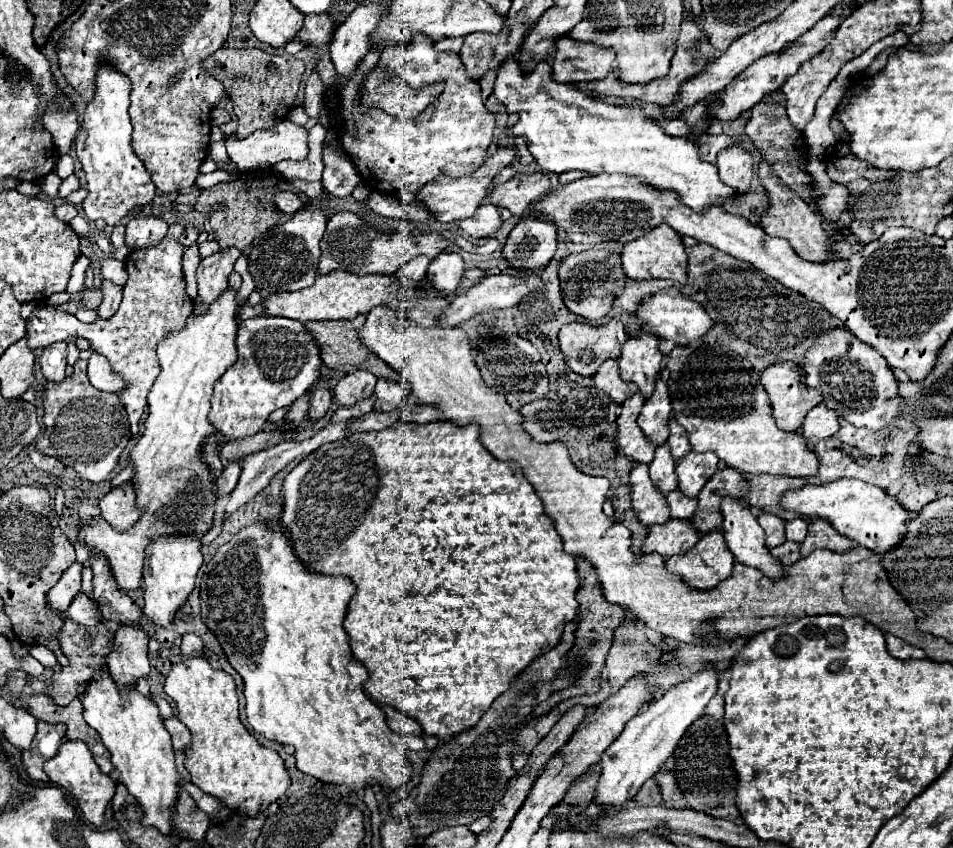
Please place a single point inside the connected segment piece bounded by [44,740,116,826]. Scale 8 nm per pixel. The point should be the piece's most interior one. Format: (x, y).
(73, 769)

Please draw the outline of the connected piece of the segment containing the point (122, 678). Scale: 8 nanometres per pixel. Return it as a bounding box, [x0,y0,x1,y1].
[106,624,150,686]

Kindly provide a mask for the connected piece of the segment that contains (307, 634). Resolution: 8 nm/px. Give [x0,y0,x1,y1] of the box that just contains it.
[200,522,412,790]

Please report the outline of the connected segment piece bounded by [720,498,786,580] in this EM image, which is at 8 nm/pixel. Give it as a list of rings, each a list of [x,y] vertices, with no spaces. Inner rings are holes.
[[[726,498],[720,506],[722,510],[722,516],[724,516],[724,524],[722,524],[722,530],[724,530],[724,538],[726,538],[726,544],[730,548],[730,552],[734,554],[736,562],[740,564],[746,564],[746,566],[752,566],[752,568],[758,568],[760,572],[764,572],[764,576],[776,580],[776,578],[782,578],[786,572],[784,572],[784,566],[770,554],[768,546],[766,546],[766,536],[764,536],[764,530],[760,528],[758,524],[758,518],[752,514],[752,510],[738,502],[738,500],[730,500]]]

